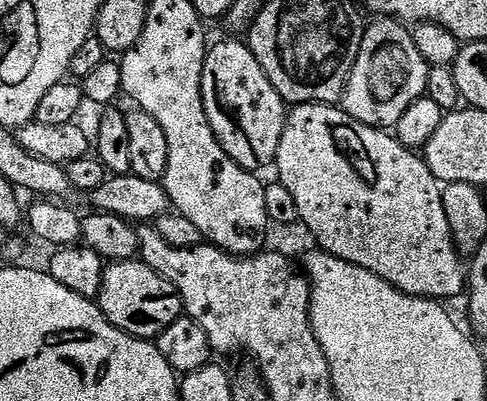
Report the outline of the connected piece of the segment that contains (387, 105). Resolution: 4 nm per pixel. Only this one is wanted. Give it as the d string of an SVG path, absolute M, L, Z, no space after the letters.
M382 18L371 23L363 29L361 50L347 79L341 107L357 122L391 130L413 102L424 99L429 66L413 46L413 38L404 25Z

